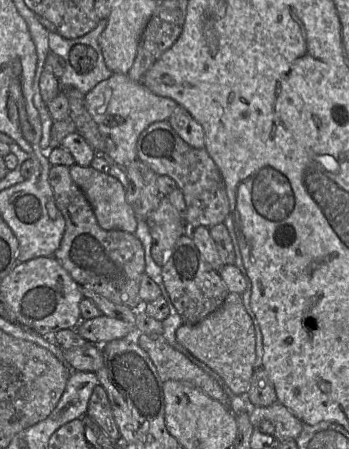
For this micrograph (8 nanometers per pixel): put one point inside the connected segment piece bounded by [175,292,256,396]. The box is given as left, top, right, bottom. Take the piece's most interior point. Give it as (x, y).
(225, 340)

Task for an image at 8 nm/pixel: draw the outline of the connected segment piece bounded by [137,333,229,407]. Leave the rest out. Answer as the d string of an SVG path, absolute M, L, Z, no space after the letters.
M139 334L137 344L148 354L163 382L183 381L199 388L209 397L229 407L229 399L220 385L205 371L169 345L161 335Z

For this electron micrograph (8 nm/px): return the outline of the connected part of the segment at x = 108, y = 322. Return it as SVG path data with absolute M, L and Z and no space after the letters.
M101 315L96 318L80 321L74 328L89 342L103 345L114 339L124 338L135 326L116 318Z

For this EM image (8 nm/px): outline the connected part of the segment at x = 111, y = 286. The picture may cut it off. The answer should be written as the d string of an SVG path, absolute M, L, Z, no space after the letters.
M52 165L49 183L55 204L65 219L64 234L54 257L80 286L116 304L141 309L146 303L139 296L140 280L145 274L145 252L141 241L133 233L100 227L91 204L72 180L68 166Z

